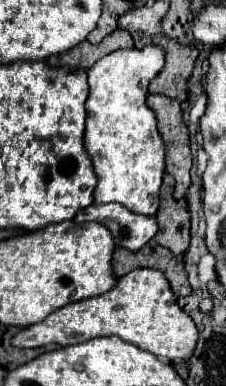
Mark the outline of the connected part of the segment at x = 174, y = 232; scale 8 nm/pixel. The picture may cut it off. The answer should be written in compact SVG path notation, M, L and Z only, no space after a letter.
M164 174L162 188L160 188L162 202L156 212L160 230L154 236L154 240L160 246L166 246L172 254L182 256L190 244L190 214L188 210L178 208L176 200L172 198L172 184L174 184L174 178Z

